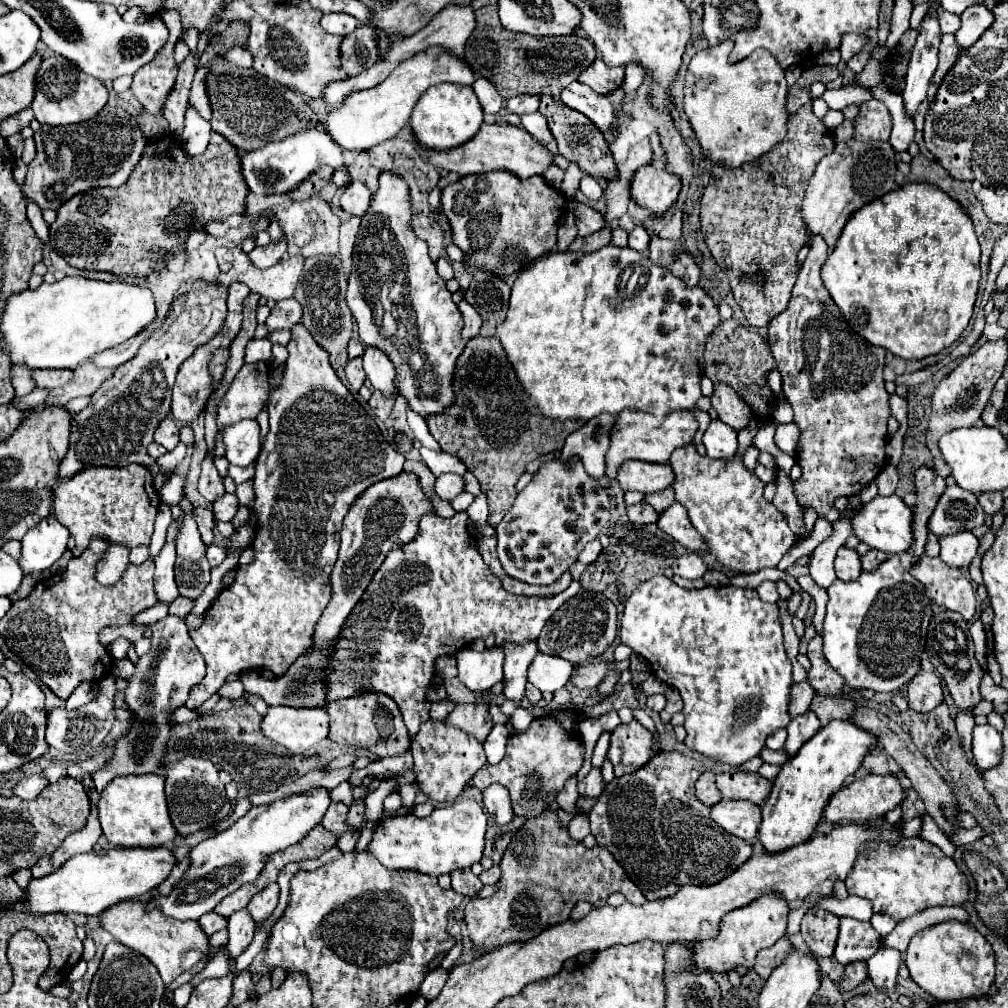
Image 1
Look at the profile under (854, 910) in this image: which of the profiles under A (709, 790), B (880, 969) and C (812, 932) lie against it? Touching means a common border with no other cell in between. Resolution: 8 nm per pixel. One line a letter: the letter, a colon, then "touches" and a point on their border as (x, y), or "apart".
A: apart
B: apart
C: touches (829, 911)

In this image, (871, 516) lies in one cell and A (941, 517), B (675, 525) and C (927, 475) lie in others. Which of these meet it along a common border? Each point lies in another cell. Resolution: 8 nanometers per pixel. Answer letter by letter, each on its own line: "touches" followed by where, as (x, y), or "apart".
A: apart
B: apart
C: touches (911, 527)

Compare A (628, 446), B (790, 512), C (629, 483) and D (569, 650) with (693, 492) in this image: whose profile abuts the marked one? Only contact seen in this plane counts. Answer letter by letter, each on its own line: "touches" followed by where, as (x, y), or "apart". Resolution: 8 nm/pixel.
A: touches (678, 448)
B: touches (784, 520)
C: touches (673, 473)
D: apart

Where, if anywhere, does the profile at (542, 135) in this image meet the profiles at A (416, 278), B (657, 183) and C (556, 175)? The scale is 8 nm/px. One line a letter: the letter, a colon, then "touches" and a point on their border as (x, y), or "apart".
A: apart
B: apart
C: apart

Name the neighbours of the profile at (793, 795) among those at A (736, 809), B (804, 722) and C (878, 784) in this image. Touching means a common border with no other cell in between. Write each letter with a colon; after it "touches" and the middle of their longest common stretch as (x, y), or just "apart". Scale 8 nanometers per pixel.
A: touches (760, 822)
B: touches (805, 742)
C: touches (829, 800)

